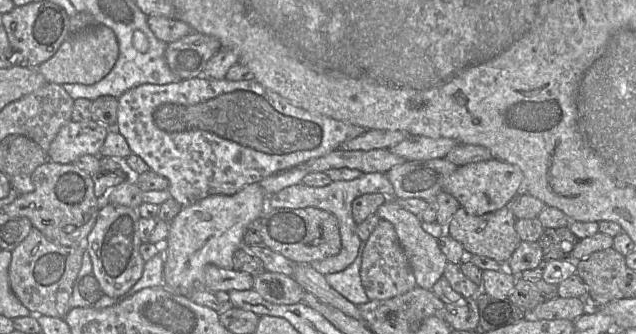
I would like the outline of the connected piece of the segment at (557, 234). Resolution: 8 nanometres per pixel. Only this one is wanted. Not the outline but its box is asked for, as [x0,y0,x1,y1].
[537,226,578,264]

